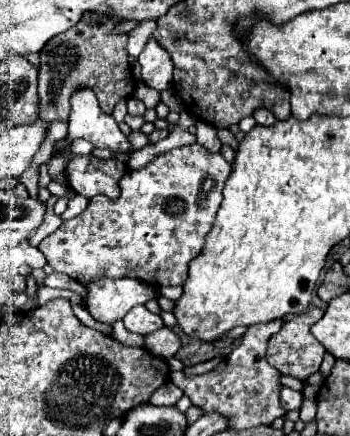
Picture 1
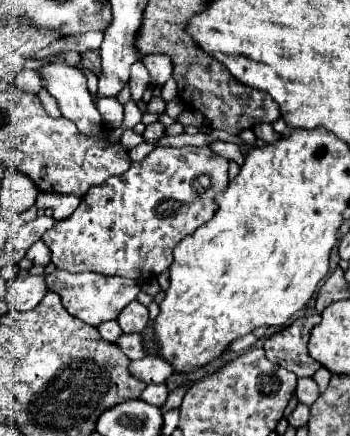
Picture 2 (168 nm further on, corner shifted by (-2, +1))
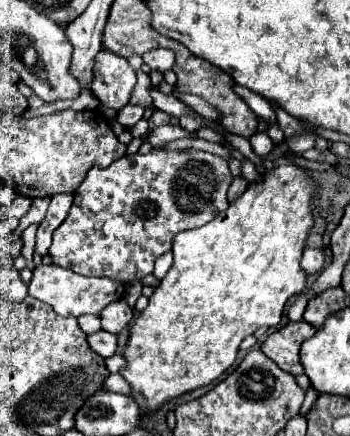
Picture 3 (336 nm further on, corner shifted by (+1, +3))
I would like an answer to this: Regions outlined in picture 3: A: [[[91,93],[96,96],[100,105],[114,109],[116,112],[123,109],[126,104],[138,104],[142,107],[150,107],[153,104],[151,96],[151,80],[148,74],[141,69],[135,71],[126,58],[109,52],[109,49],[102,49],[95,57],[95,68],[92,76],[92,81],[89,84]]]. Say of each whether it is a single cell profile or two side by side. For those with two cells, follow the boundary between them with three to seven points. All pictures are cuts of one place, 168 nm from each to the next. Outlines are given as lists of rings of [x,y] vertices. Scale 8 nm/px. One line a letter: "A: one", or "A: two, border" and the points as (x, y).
A: two, border (136, 71), (136, 81), (129, 93), (128, 103)

